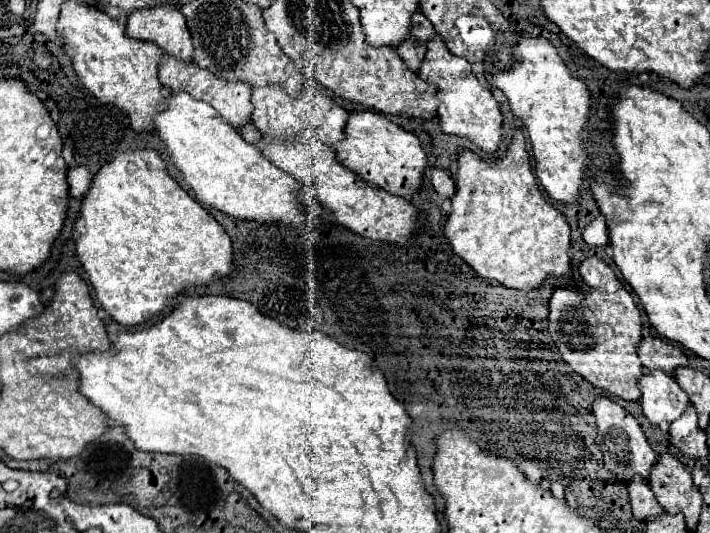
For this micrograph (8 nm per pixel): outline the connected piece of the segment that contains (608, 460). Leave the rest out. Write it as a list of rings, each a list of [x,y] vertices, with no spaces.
[[[596,398],[592,412],[596,416],[596,428],[598,428],[596,444],[602,450],[604,466],[608,472],[612,472],[614,480],[620,484],[628,484],[634,478],[648,480],[650,468],[658,462],[658,456],[652,450],[652,446],[648,444],[648,440],[646,440],[640,424],[636,422],[636,418],[608,398]]]

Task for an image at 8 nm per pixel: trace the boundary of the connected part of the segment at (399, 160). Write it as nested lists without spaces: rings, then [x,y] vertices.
[[[352,112],[344,132],[344,140],[334,146],[340,164],[358,174],[370,186],[378,186],[402,198],[420,190],[428,160],[420,140],[414,134],[376,112]]]

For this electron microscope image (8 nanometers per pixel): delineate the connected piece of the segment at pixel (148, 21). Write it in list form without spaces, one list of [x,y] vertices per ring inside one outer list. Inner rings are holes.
[[[178,6],[136,10],[136,14],[128,16],[126,32],[130,38],[158,44],[168,56],[182,62],[194,62],[192,38],[186,28],[186,18]]]

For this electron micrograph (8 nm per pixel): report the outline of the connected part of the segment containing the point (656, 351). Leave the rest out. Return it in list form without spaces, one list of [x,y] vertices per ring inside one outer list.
[[[654,338],[654,340],[642,340],[638,348],[638,356],[644,368],[648,370],[662,370],[668,376],[674,376],[674,370],[678,366],[686,366],[688,358],[682,348],[678,348],[672,342]]]

